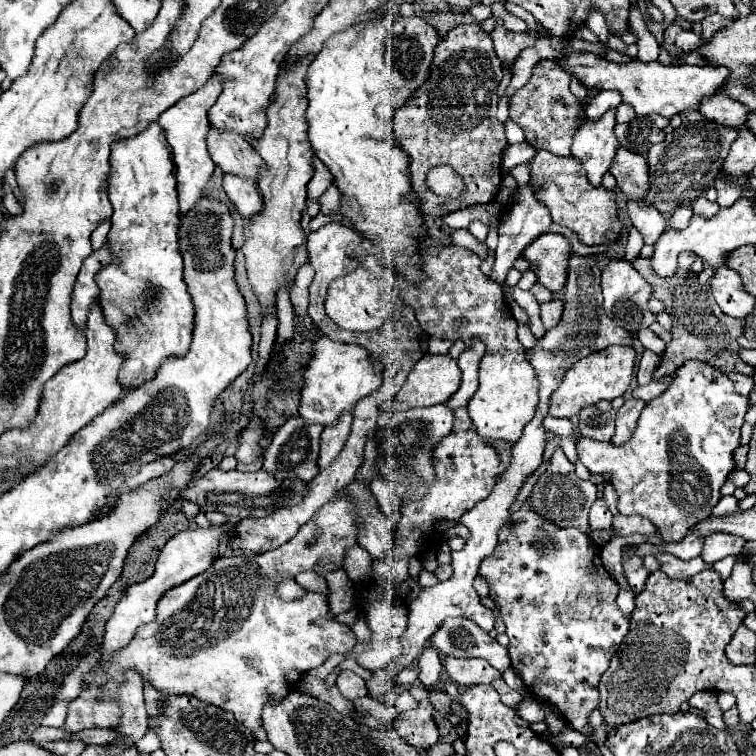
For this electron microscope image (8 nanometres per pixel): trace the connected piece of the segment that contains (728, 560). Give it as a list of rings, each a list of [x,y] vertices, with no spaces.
[[[725,557],[723,561],[717,561],[713,565],[713,571],[717,571],[721,575],[721,579],[725,581],[731,575],[731,571],[733,571],[733,567],[735,567],[737,561],[739,561],[739,557]]]

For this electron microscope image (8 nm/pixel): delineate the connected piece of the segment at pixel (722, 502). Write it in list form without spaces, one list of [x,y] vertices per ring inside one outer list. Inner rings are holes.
[[[731,495],[731,497],[721,497],[711,513],[713,515],[723,515],[723,513],[735,513],[735,511],[737,511],[737,499]]]

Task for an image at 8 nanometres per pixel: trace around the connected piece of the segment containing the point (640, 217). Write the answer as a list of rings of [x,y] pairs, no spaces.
[[[629,201],[627,209],[629,209],[629,219],[631,219],[633,227],[643,235],[643,241],[647,245],[653,245],[665,231],[663,215],[649,205],[639,207],[637,201]]]

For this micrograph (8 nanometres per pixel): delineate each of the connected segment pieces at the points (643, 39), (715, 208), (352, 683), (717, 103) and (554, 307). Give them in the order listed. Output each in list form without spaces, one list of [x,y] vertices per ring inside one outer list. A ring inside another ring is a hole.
[[[631,3],[631,13],[629,13],[629,27],[631,33],[637,37],[637,47],[639,47],[639,55],[637,59],[641,61],[656,61],[659,57],[659,44],[655,41],[655,37],[649,33],[649,29],[643,23],[641,11],[637,9],[635,3]]]
[[[699,197],[693,203],[693,215],[697,215],[697,217],[715,217],[717,213],[719,213],[719,205],[707,201],[705,197]]]
[[[341,671],[337,677],[337,687],[341,691],[341,695],[349,701],[355,701],[357,697],[365,697],[367,695],[367,685],[365,681],[355,675],[353,671]]]
[[[717,93],[713,97],[703,97],[703,101],[699,101],[699,113],[705,119],[713,119],[713,121],[719,121],[725,125],[741,127],[747,121],[749,109],[745,105],[741,105],[739,101],[733,101],[727,95]]]
[[[553,299],[553,301],[541,305],[541,321],[543,321],[545,331],[551,331],[559,323],[561,313],[563,313],[563,301],[561,299]]]

